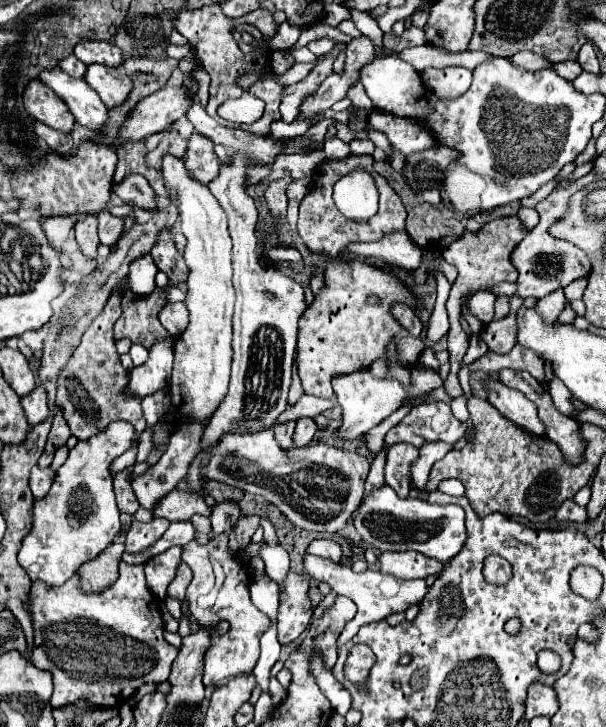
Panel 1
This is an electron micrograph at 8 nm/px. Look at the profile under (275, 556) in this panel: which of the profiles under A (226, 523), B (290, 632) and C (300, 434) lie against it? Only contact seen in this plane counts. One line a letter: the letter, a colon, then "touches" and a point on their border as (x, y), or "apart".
A: apart
B: touches (284, 580)
C: apart

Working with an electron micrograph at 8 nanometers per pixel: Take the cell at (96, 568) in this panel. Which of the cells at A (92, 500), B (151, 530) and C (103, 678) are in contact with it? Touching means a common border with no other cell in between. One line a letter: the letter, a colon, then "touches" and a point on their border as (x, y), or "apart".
A: touches (100, 552)
B: touches (123, 542)
C: touches (102, 588)

